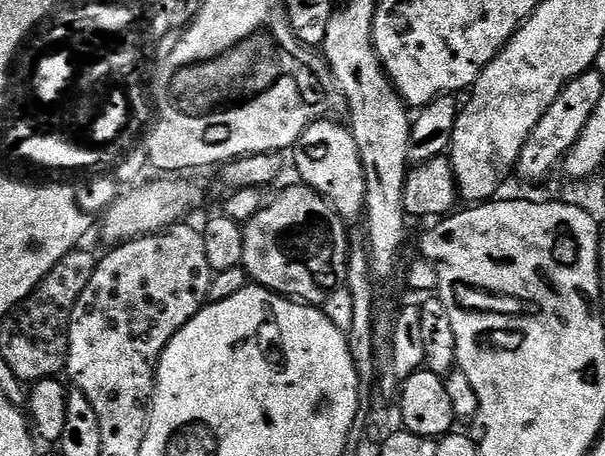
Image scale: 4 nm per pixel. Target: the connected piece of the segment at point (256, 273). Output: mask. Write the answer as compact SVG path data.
M305 183L290 185L275 196L256 216L244 225L244 259L241 266L247 278L266 289L275 289L298 301L325 302L327 295L343 288L350 254L347 222L318 192Z

